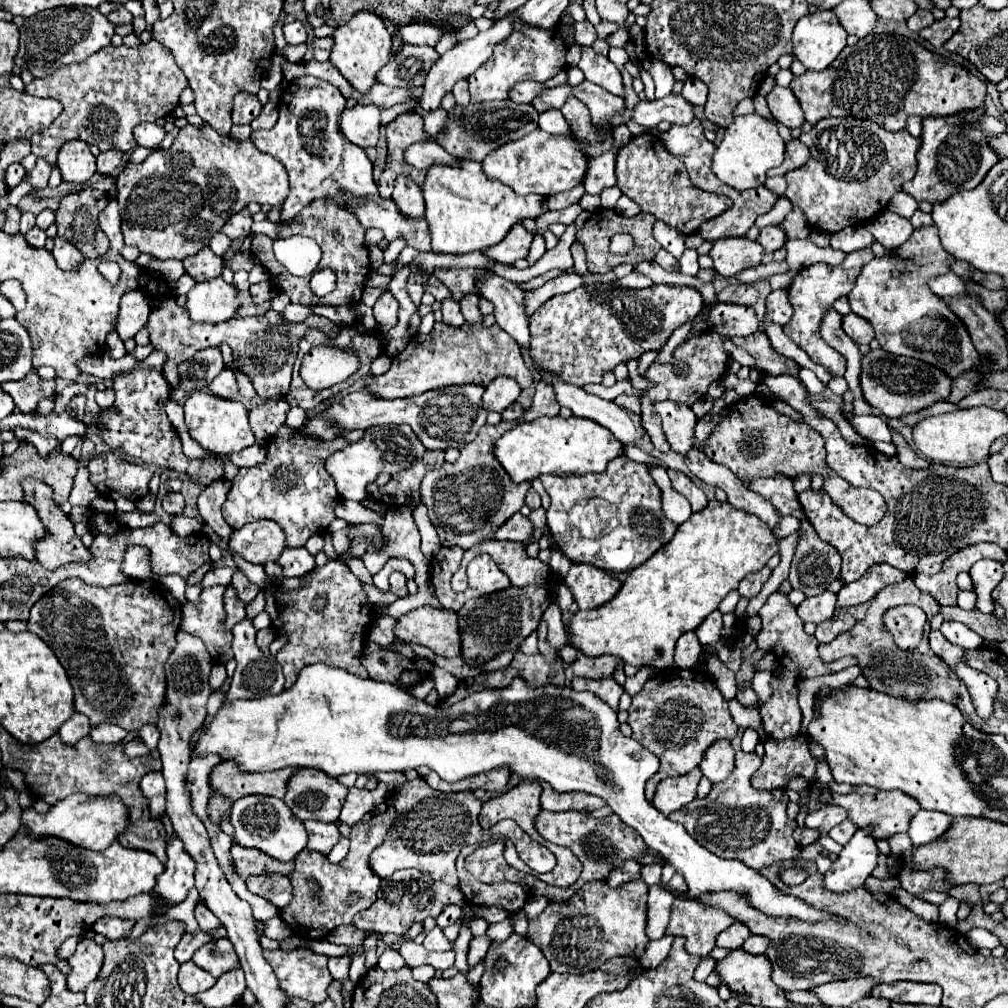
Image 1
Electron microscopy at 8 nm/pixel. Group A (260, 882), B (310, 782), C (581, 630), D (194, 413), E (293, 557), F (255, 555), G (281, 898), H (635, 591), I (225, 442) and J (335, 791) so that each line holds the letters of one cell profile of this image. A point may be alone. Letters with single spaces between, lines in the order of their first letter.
A G
B J
C H
D I
E
F

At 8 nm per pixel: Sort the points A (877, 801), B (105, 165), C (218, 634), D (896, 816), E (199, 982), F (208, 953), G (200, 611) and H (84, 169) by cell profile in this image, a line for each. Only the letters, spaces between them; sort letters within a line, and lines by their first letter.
A D
B
C G
E
F
H

